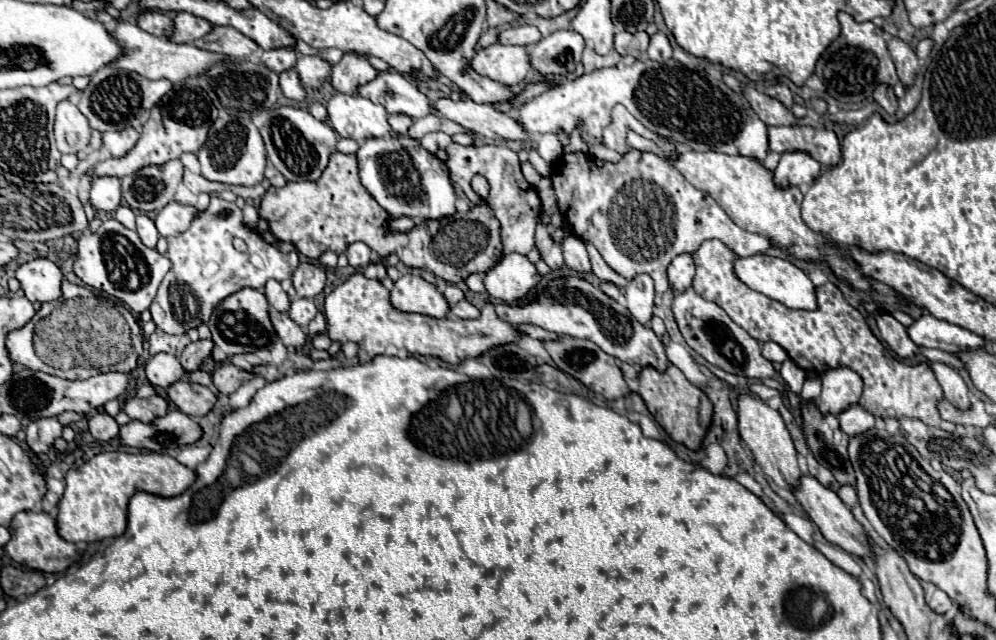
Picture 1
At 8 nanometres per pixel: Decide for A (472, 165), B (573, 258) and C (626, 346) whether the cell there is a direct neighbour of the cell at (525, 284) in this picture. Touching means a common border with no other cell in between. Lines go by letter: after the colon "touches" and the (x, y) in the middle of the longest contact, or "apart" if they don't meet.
A: touches (515, 251)
B: apart
C: touches (508, 303)

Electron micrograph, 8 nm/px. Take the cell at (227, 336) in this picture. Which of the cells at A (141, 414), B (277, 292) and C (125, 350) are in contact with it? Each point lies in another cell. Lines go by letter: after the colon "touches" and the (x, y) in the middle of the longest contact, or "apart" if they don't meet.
A: apart
B: touches (266, 297)
C: apart

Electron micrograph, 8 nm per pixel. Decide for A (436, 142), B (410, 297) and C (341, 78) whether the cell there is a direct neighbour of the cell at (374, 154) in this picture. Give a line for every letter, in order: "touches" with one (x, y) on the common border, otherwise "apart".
A: touches (426, 149)
B: apart
C: apart

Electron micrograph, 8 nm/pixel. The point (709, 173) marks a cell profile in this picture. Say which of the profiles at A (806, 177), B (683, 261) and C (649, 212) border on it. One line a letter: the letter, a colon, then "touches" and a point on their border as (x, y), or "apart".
A: touches (786, 186)
B: apart
C: touches (706, 193)

